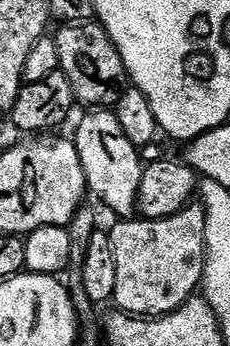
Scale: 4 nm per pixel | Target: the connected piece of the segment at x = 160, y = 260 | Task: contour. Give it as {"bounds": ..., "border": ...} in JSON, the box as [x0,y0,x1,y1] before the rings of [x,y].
{"bounds":[108,208,205,320],"border":[[[186,208],[169,218],[156,220],[121,220],[114,230],[108,231],[117,265],[112,301],[117,302],[118,311],[146,320],[156,320],[166,314],[174,314],[198,293],[205,277],[205,212],[201,208],[193,209]]]}

